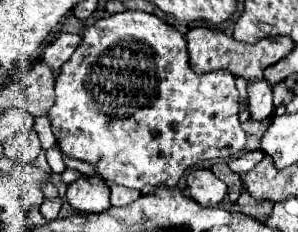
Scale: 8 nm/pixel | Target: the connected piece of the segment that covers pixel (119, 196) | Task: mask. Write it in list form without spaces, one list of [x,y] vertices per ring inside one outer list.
[[[106,180],[112,196],[110,196],[110,202],[112,206],[128,206],[132,204],[136,198],[140,198],[142,194],[138,190],[132,190],[132,188],[124,188],[120,184],[112,184],[112,180]]]

